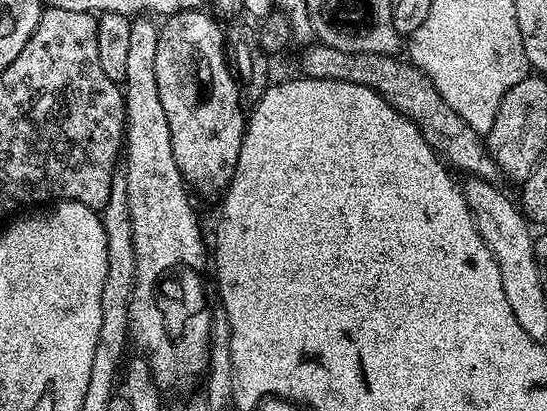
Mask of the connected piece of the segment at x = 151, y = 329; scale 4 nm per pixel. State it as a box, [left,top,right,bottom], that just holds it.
[124,16,212,392]

